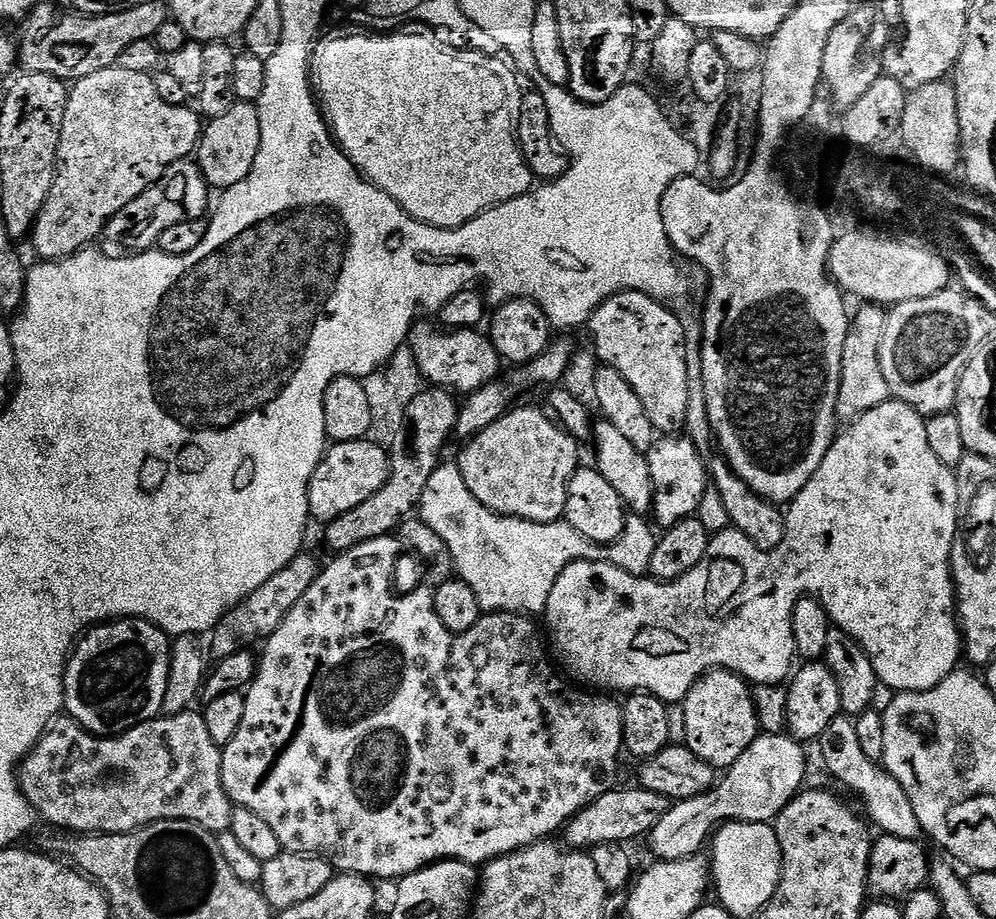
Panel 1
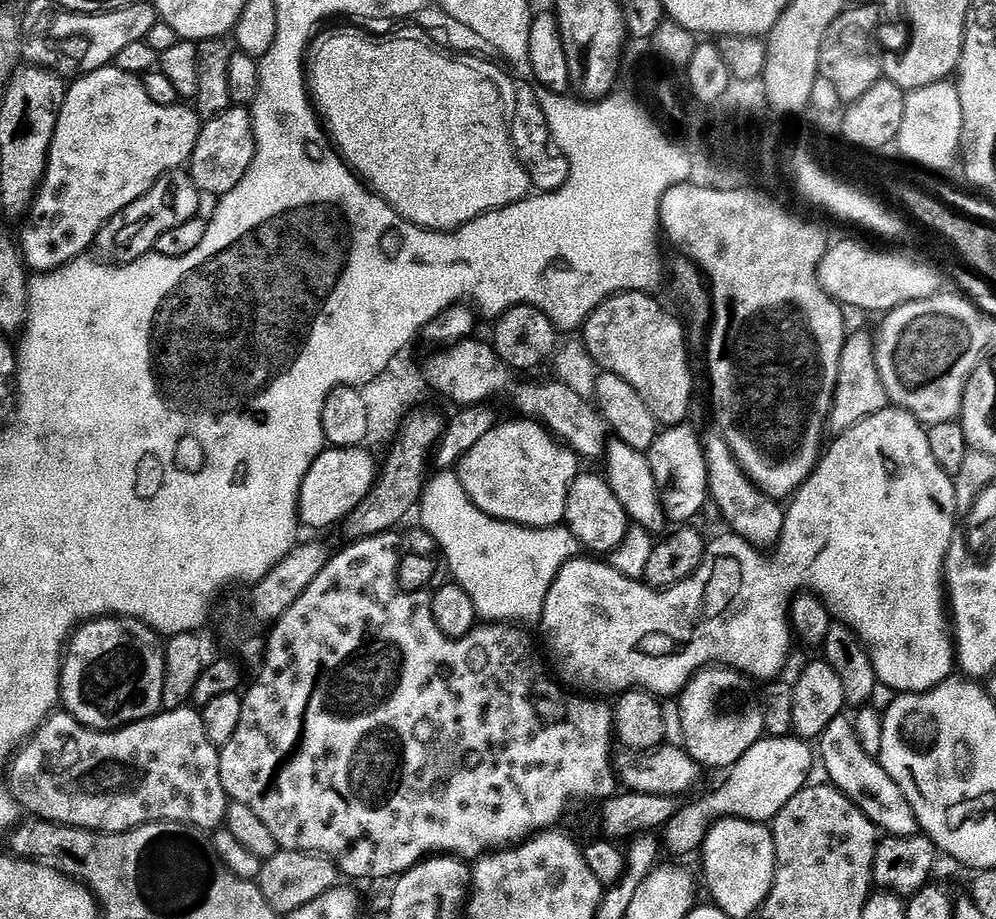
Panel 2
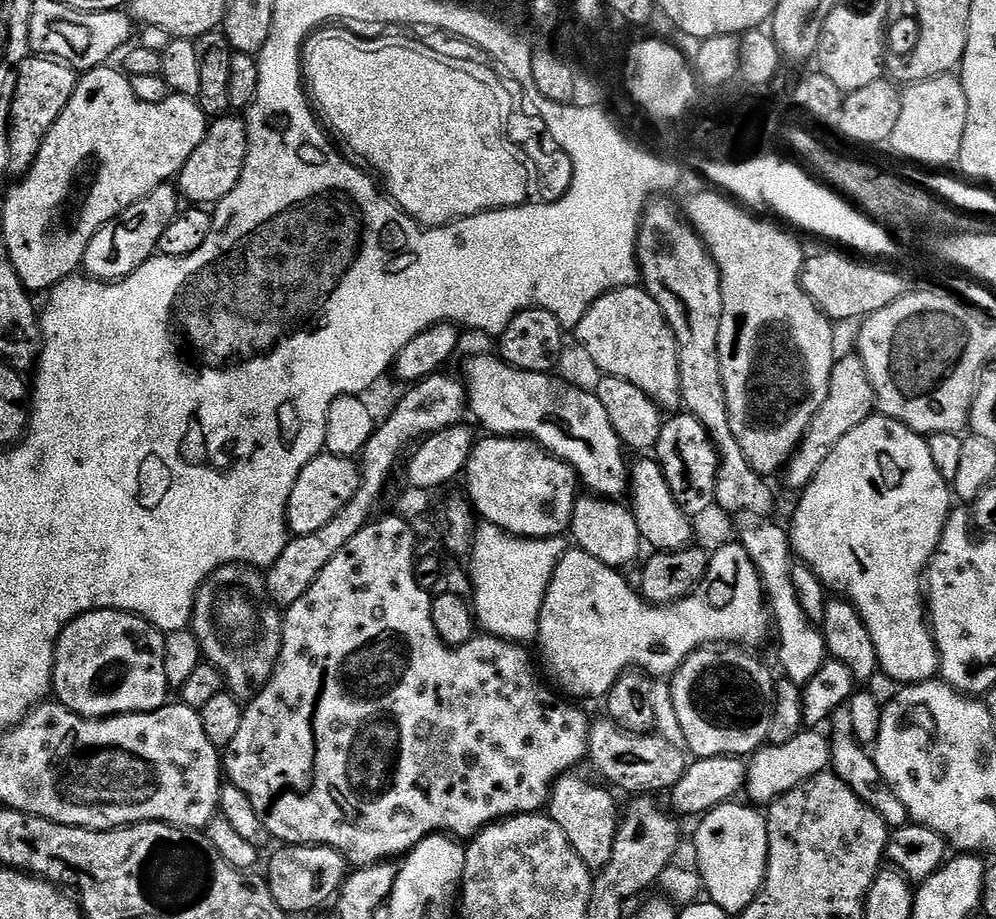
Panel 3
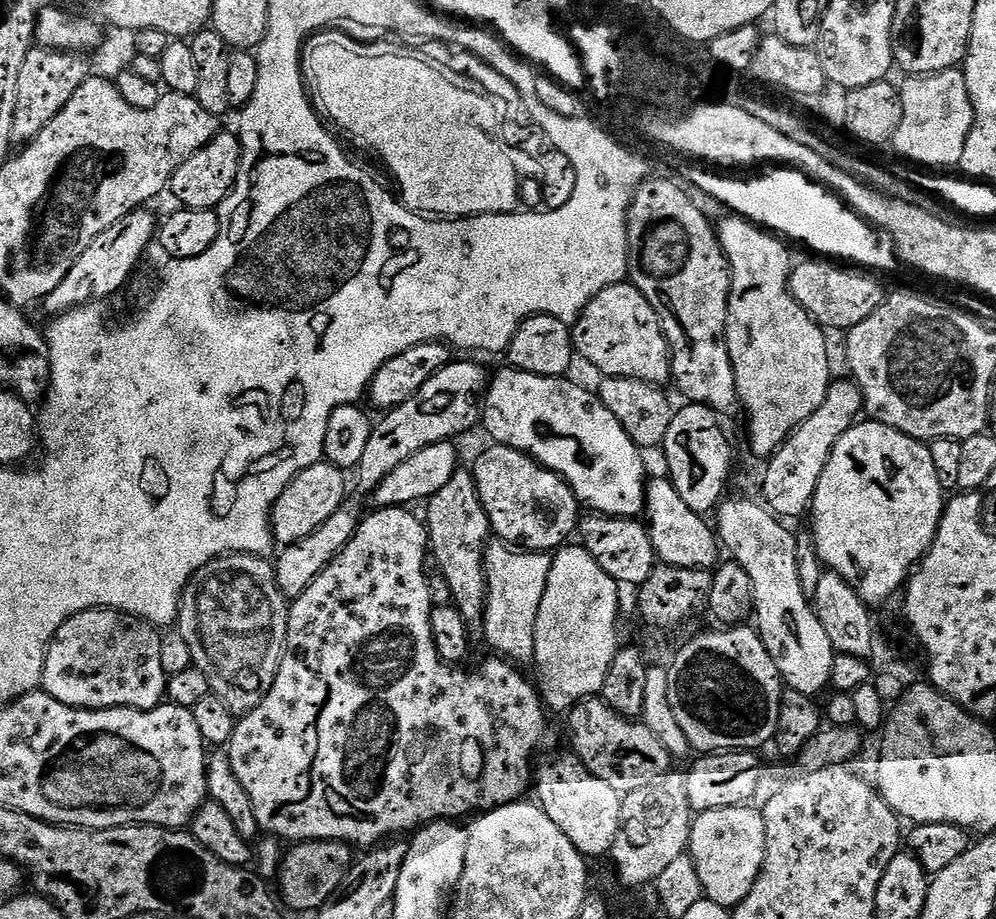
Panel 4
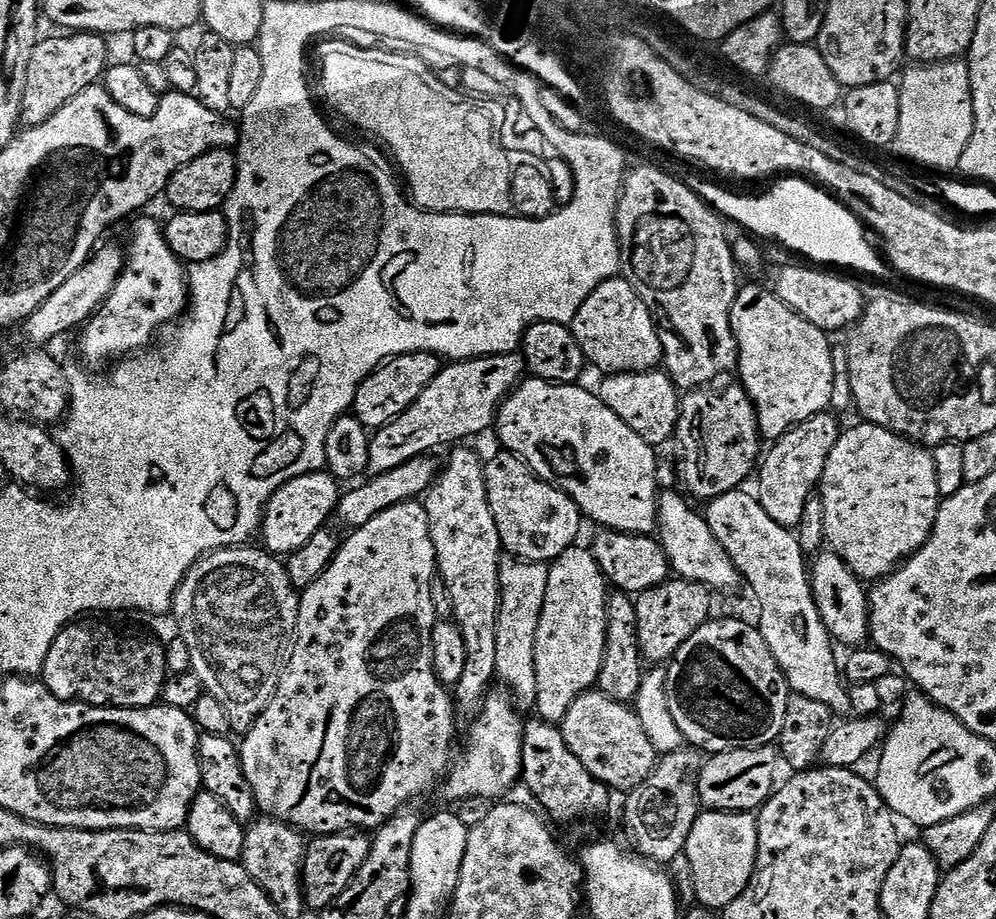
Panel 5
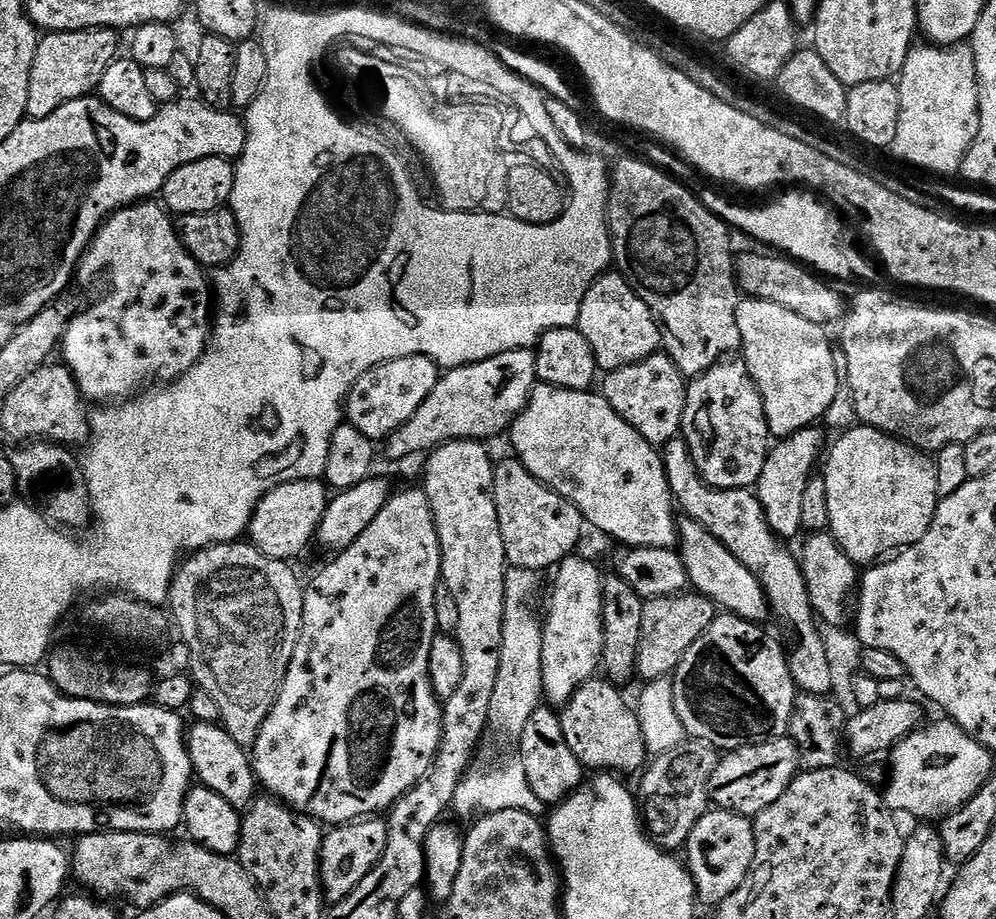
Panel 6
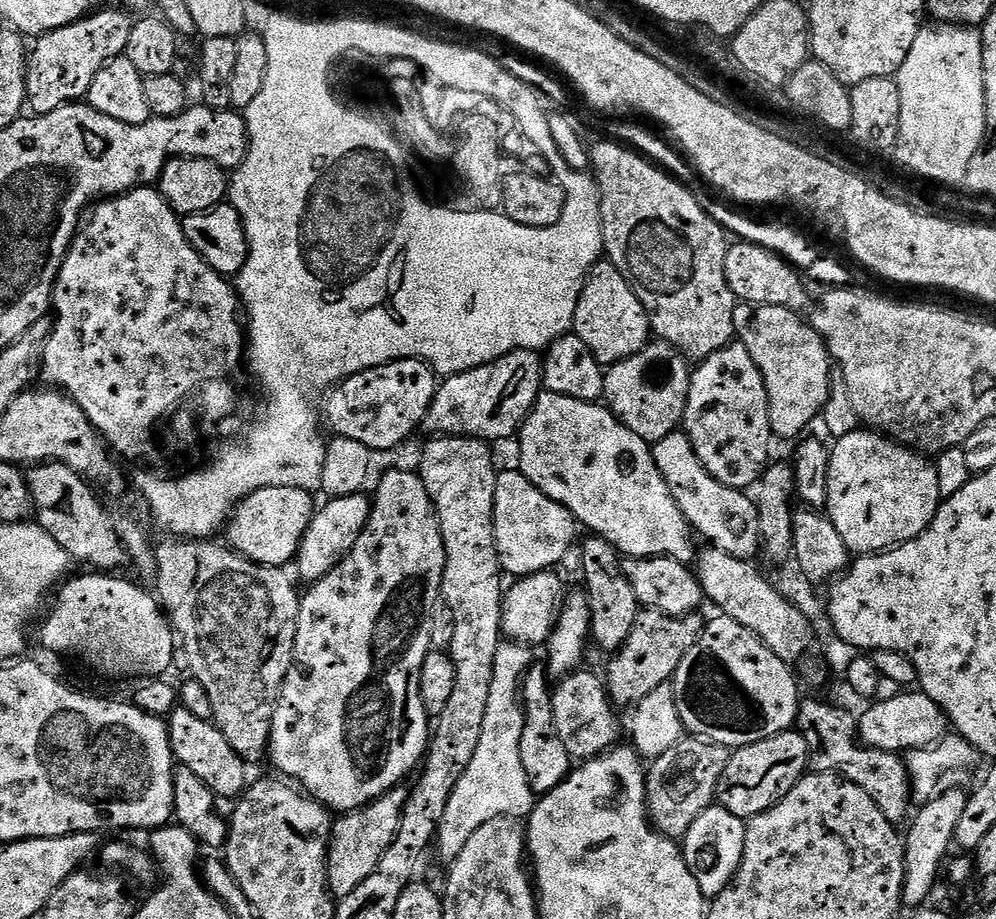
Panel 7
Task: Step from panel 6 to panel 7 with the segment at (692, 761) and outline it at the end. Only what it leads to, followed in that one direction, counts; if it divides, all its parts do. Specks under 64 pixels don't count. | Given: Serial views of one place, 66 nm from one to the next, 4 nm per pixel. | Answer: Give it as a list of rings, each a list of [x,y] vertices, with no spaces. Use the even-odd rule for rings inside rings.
[[[683,738],[651,761],[646,772],[648,819],[657,832],[669,838],[682,838],[692,823],[707,808],[713,807],[718,778],[722,778],[722,770],[726,770],[729,755],[729,748],[713,740]]]

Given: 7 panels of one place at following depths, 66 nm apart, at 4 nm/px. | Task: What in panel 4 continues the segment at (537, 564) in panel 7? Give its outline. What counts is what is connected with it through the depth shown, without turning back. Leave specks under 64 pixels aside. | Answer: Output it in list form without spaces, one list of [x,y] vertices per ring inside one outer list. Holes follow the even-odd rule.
[[[493,443],[492,448],[488,448],[480,457],[476,460],[476,468],[471,469],[472,477],[476,480],[478,486],[478,498],[482,498],[482,506],[486,510],[486,514],[490,518],[492,523],[492,531],[503,543],[513,545],[521,550],[527,550],[529,552],[546,552],[549,554],[555,553],[557,550],[565,547],[569,543],[568,540],[573,539],[574,533],[577,531],[578,525],[582,519],[582,508],[578,503],[576,495],[572,492],[572,487],[558,475],[557,472],[552,472],[549,468],[543,468],[538,461],[532,456],[527,456],[525,452],[519,452],[514,450],[510,446],[505,444]]]

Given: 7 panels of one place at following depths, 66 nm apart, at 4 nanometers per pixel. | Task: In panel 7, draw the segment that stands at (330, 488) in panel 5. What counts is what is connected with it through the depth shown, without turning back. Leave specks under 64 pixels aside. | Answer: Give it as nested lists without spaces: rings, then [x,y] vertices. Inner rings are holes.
[[[259,488],[252,492],[241,504],[237,504],[236,511],[232,513],[227,525],[227,543],[241,556],[252,560],[255,564],[268,564],[272,568],[284,568],[291,565],[300,550],[300,543],[310,526],[314,515],[312,508],[313,493],[304,488]]]

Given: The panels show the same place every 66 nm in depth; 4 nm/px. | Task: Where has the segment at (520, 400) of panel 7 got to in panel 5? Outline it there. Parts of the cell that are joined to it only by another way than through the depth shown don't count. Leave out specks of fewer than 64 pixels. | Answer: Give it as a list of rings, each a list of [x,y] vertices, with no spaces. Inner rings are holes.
[[[520,354],[483,356],[441,367],[434,382],[418,394],[418,402],[410,410],[371,433],[368,472],[372,476],[386,474],[386,470],[394,470],[394,466],[402,466],[410,458],[435,453],[435,448],[443,444],[456,446],[471,441],[471,436],[482,435],[487,428],[489,431],[495,425],[500,405],[525,376],[524,357]]]

